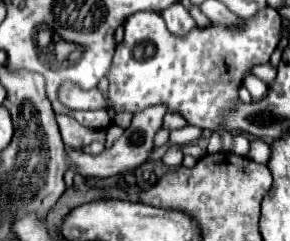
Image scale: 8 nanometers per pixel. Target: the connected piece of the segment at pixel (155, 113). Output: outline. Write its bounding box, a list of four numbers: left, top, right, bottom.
[69,106,167,178]

